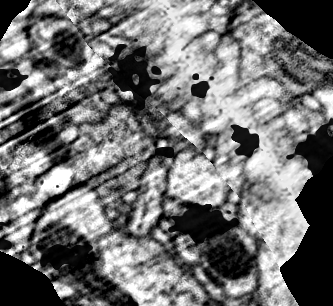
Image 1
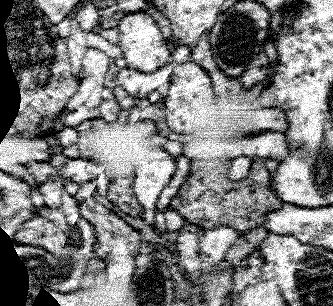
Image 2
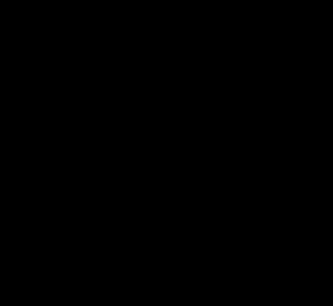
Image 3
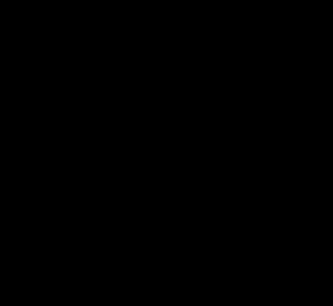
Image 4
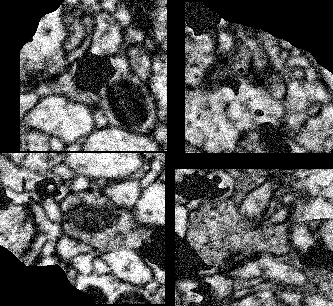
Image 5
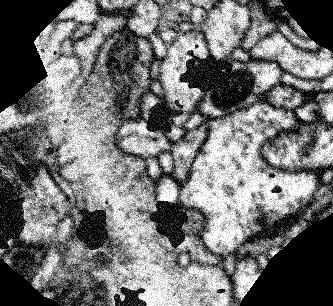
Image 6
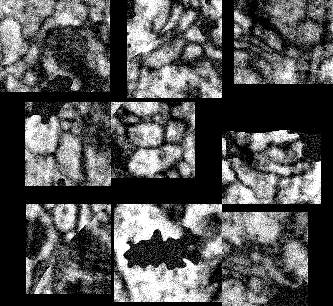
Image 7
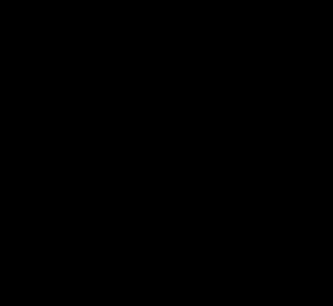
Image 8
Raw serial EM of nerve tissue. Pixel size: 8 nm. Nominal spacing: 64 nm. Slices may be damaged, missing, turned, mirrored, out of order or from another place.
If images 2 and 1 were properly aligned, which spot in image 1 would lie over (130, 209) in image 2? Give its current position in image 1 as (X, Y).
(116, 25)

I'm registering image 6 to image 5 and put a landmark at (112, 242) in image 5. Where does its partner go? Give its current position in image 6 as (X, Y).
(95, 89)

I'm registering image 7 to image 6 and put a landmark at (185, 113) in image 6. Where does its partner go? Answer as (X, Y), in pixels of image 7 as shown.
(160, 114)

